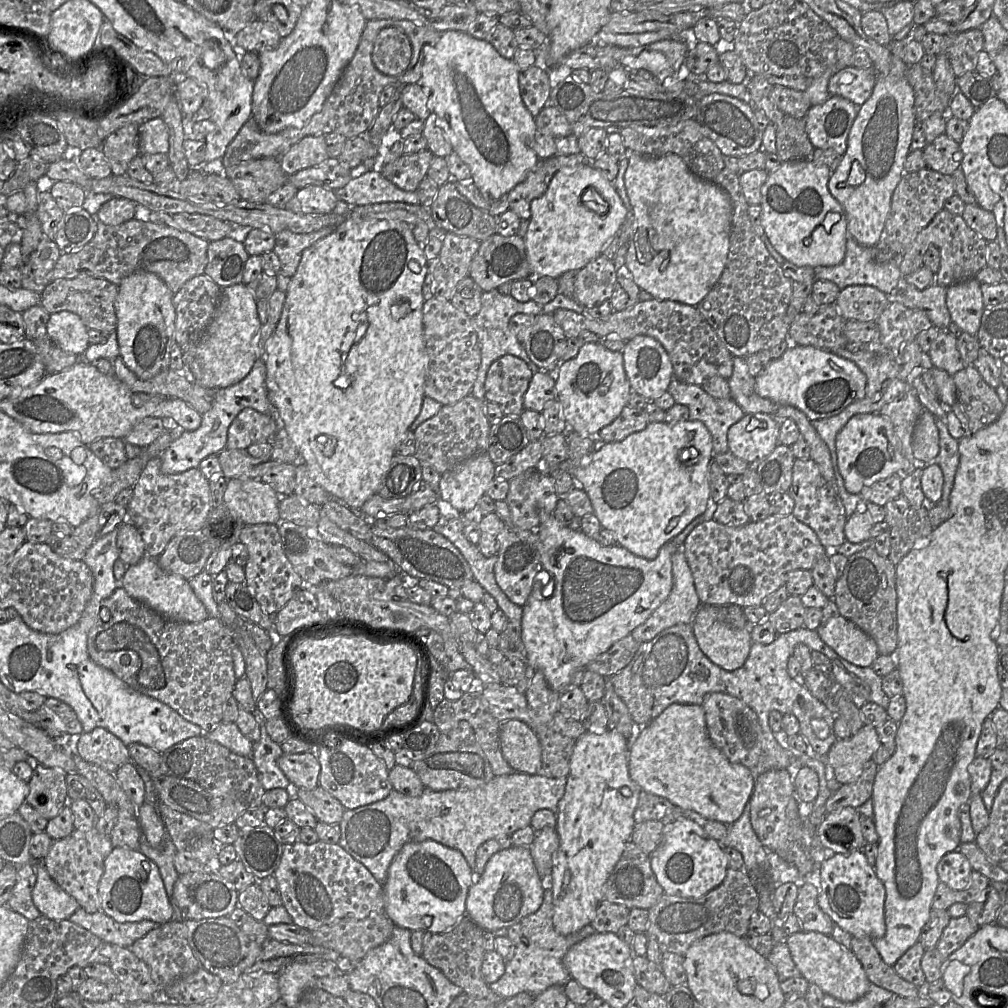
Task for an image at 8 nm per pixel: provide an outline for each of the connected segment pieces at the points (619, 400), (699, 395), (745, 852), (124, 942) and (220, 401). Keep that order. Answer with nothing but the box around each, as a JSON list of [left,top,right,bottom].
[[555,341,632,439],[667,378,746,457],[719,801,772,872],[69,907,160,948],[161,359,281,474]]

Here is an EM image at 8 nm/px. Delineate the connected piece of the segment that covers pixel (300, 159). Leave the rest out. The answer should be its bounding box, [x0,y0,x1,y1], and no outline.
[279,135,329,175]

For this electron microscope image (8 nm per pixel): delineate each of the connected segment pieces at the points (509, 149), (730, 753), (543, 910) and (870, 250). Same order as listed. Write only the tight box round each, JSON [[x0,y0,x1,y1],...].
[[419,30,539,200],[702,692,762,769],[489,890,596,999],[814,232,903,294]]

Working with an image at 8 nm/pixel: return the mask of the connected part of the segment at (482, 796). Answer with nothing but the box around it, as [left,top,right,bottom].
[338,773,567,885]

